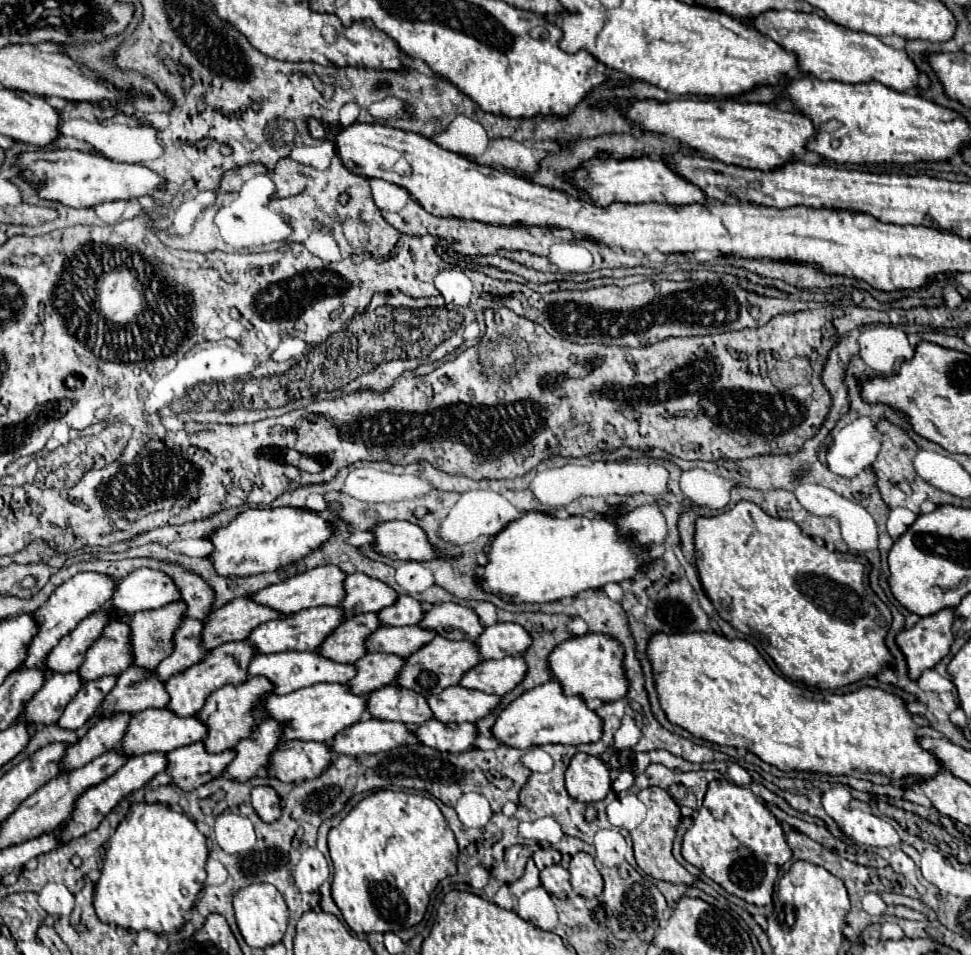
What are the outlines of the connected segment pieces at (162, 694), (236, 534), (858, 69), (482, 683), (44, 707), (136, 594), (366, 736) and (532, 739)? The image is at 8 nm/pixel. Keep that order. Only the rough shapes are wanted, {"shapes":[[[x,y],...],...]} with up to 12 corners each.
{"shapes":[[[132,665],[102,703],[102,713],[166,707],[170,695],[154,671]],[[298,507],[246,509],[212,533],[224,577],[278,571],[334,525]],[[750,21],[822,81],[928,89],[906,49],[824,21]],[[524,657],[482,661],[460,685],[502,697],[524,681]],[[78,671],[50,673],[26,705],[30,725],[56,723],[84,685]],[[142,567],[120,579],[108,607],[134,615],[180,591],[166,573]],[[362,719],[332,739],[342,755],[396,749],[406,723]],[[552,679],[522,693],[492,733],[510,747],[582,745],[602,719]]]}

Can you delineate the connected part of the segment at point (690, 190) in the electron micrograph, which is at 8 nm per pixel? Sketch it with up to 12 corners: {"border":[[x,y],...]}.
{"border":[[590,159],[570,175],[594,203],[704,203],[662,159]]}

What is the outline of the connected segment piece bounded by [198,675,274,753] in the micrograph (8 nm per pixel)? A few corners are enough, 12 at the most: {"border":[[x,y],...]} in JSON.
{"border":[[262,675],[212,693],[198,719],[204,741],[222,753],[250,737],[268,713],[274,685]]}

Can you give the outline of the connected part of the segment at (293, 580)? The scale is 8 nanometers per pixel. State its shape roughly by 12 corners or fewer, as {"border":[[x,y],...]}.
{"border":[[322,565],[252,595],[286,615],[340,605],[346,573]]}

